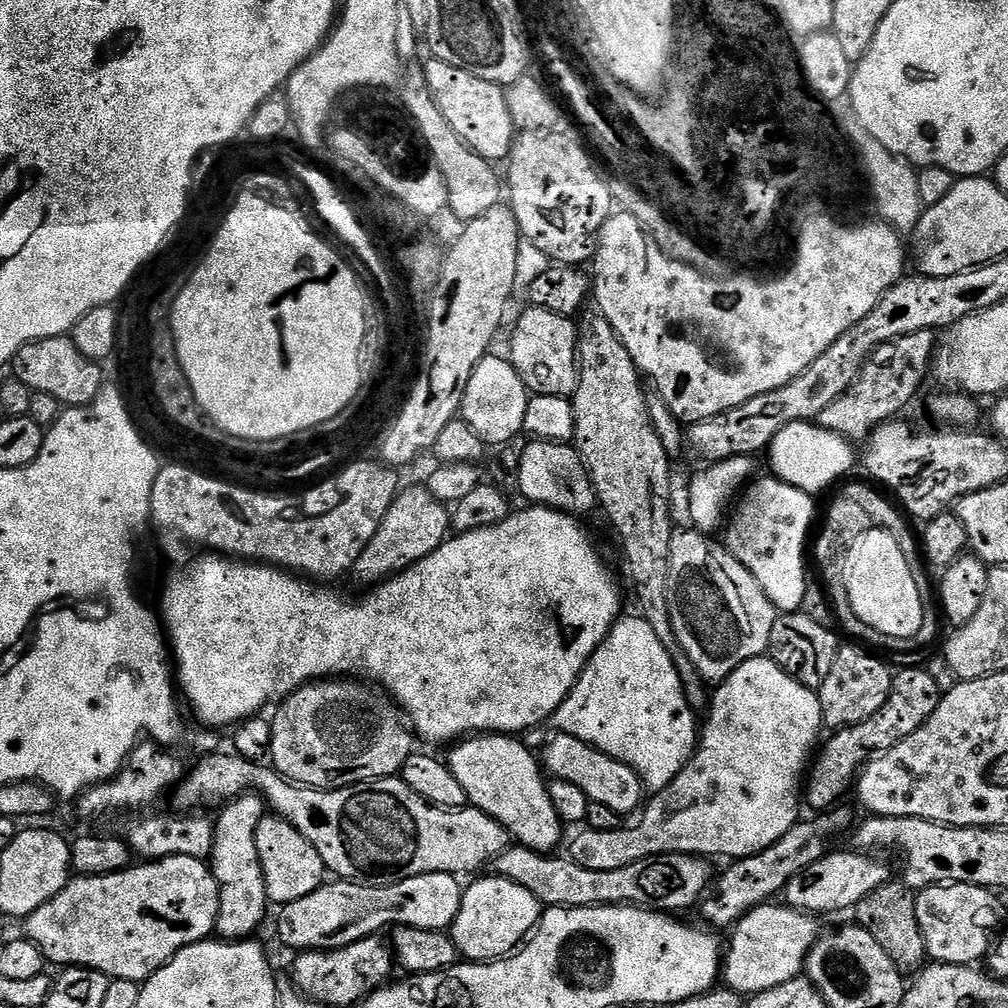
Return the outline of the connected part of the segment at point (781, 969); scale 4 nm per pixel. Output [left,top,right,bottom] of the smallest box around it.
[722,903,822,998]

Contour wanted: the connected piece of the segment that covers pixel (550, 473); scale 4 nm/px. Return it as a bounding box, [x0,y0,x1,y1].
[517,440,598,518]

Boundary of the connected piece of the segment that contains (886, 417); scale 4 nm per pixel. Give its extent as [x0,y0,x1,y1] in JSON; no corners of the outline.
[818,330,933,442]

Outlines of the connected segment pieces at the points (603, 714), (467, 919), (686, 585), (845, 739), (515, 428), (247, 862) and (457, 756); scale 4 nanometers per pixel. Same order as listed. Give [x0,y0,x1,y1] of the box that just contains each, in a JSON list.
[[550,614,698,794],[450,874,542,962],[670,530,778,682],[806,668,942,810],[459,354,530,446],[210,794,270,942],[446,734,566,854]]

